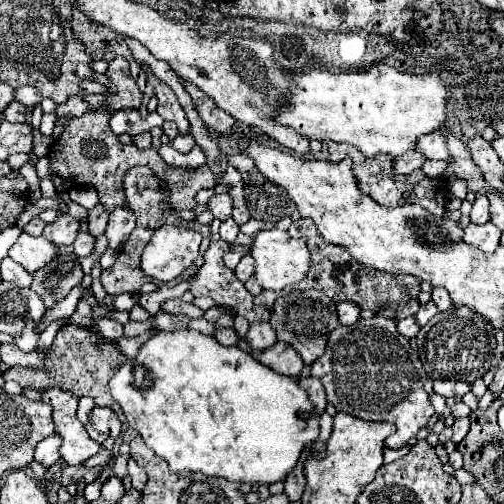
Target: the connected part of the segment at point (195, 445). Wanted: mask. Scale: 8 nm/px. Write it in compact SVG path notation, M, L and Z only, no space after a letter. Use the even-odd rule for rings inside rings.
M179 329L179 331L159 331L155 337L151 337L141 349L139 355L133 361L127 361L125 367L121 367L115 377L109 381L109 391L113 399L121 405L129 427L137 429L147 447L151 447L159 457L163 457L173 471L201 471L205 475L213 477L225 477L227 481L237 481L237 483L249 483L249 485L273 485L277 481L285 481L287 475L293 471L297 465L301 453L309 447L315 449L315 441L319 437L319 415L313 413L313 403L309 401L309 395L299 387L299 383L287 375L281 375L267 365L261 365L257 359L253 359L249 353L237 349L237 347L223 347L219 345L211 335L203 335L199 331L191 329ZM143 377L151 377L153 383L149 387L141 387Z

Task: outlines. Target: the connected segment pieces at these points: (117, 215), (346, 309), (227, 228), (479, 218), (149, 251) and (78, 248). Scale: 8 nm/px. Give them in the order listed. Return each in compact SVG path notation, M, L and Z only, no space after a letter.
M123 205L123 207L115 209L113 215L109 215L109 223L105 229L109 249L119 251L125 245L125 241L129 239L133 227L135 227L135 215L129 211L129 207Z
M343 301L343 303L337 303L337 313L343 325L353 325L361 315L361 307L353 305L351 301Z
M227 219L227 221L223 221L223 223L221 223L219 235L221 235L221 239L223 239L223 241L233 243L233 241L235 241L235 237L237 237L237 233L239 233L239 225L237 225L233 219Z
M479 195L471 209L471 223L483 225L489 221L489 199L485 195Z
M163 225L161 229L155 231L151 241L145 245L143 255L141 255L141 269L145 275L153 279L173 281L177 275L185 271L185 267L193 265L199 253L199 243L201 243L201 235L197 231L175 227L175 225Z
M79 231L75 243L73 243L73 249L75 249L75 255L77 257L87 257L91 251L93 251L93 243L95 243L95 237L91 237L89 233L85 231Z

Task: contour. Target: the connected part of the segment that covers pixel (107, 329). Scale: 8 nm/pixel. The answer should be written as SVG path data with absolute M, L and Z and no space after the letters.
M97 319L97 326L100 333L108 339L118 339L123 335L124 327L113 319Z

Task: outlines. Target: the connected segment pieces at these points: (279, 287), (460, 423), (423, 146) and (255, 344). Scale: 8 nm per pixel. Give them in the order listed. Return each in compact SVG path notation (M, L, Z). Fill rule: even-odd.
M277 227L269 229L269 231L259 231L255 235L255 241L251 247L251 257L255 259L255 277L257 277L259 285L269 291L283 291L287 285L301 281L311 267L309 249L305 245L305 239L293 239L293 237L289 237L287 231L281 231Z
M461 417L461 419L455 419L455 423L453 423L453 443L457 445L457 443L461 443L463 441L463 437L467 435L467 431L469 431L469 417Z
M433 131L433 133L427 133L425 137L419 137L415 151L421 153L425 159L441 159L441 161L449 159L449 151L445 147L445 135L439 131Z
M253 323L245 335L245 341L249 343L249 347L253 351L263 351L263 349L271 347L277 341L277 337L269 323Z

